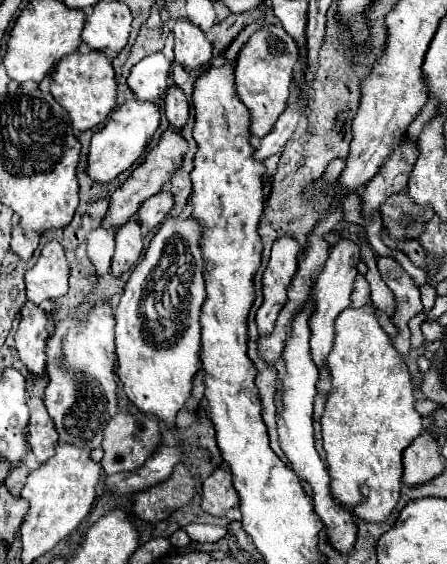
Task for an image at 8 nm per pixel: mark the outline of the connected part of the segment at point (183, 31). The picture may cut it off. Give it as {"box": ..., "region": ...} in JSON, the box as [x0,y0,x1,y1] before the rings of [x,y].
{"box":[173,19,211,71],"region":[[[177,19],[173,25],[175,33],[175,61],[181,63],[187,71],[205,67],[211,61],[211,43],[205,33],[197,27],[191,27],[187,19]]]}

